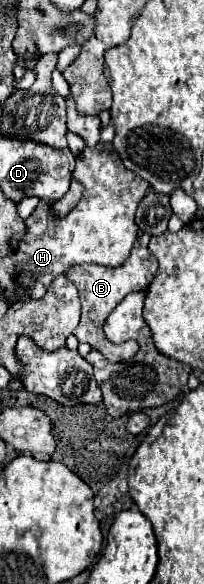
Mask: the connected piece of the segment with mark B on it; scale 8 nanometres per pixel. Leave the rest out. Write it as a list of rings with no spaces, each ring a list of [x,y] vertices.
[[[136,244],[130,252],[130,256],[126,258],[124,264],[116,266],[116,268],[104,268],[98,264],[80,264],[80,266],[72,266],[66,276],[76,284],[76,288],[80,290],[80,302],[82,302],[82,314],[80,314],[80,324],[74,330],[74,336],[78,338],[78,342],[86,342],[92,348],[98,348],[106,360],[110,362],[124,362],[130,360],[136,352],[138,352],[138,344],[136,342],[128,342],[122,346],[116,346],[112,342],[106,340],[104,332],[102,332],[102,324],[104,318],[108,318],[108,314],[120,304],[120,300],[124,296],[128,296],[130,292],[142,292],[144,288],[148,288],[148,284],[152,282],[154,274],[156,274],[156,258],[150,254],[150,250],[146,246]]]

